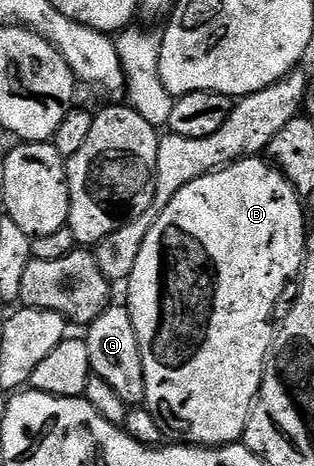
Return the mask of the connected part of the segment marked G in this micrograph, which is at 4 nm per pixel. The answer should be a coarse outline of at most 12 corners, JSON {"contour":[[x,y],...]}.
{"contour":[[126,305],[86,327],[94,377],[128,407],[145,396],[137,332]]}

